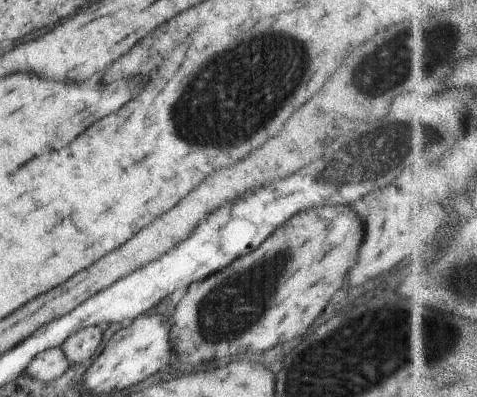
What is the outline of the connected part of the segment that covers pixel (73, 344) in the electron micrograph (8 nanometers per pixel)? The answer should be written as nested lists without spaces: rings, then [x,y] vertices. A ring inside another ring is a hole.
[[[93,325],[82,328],[68,336],[60,346],[70,364],[89,360],[103,340],[103,326]]]

